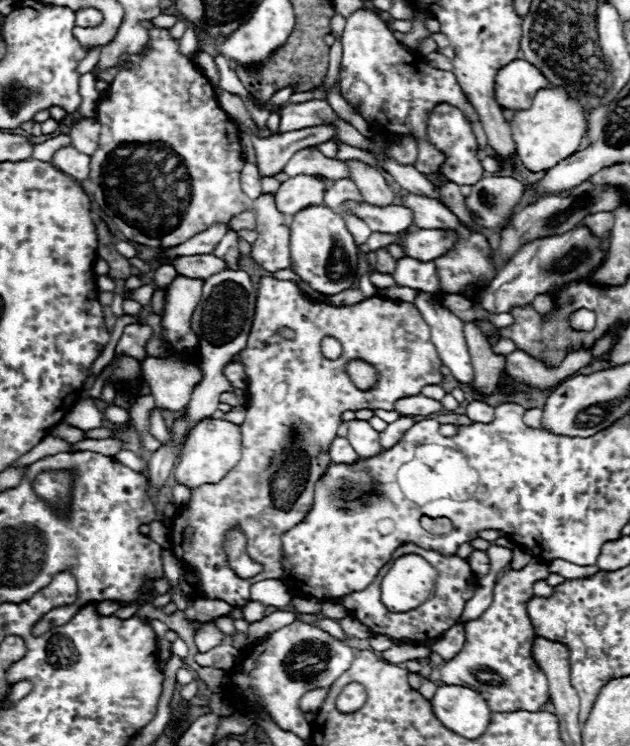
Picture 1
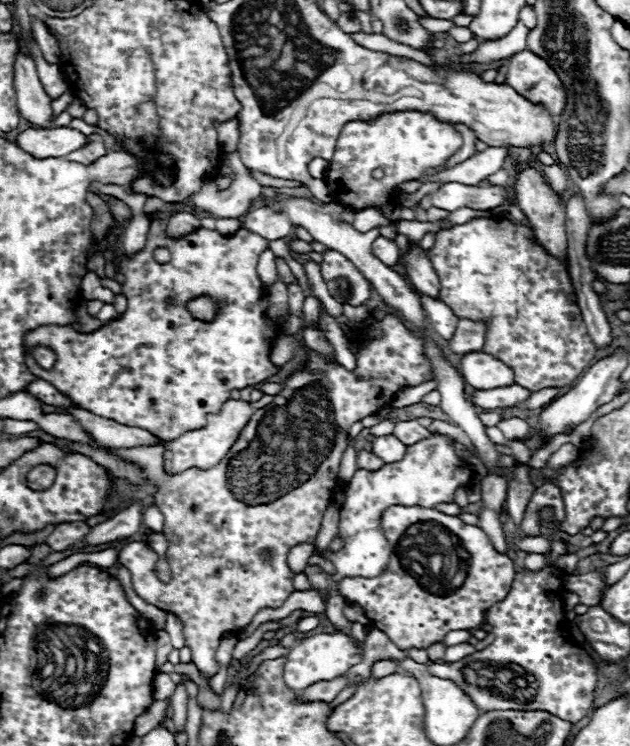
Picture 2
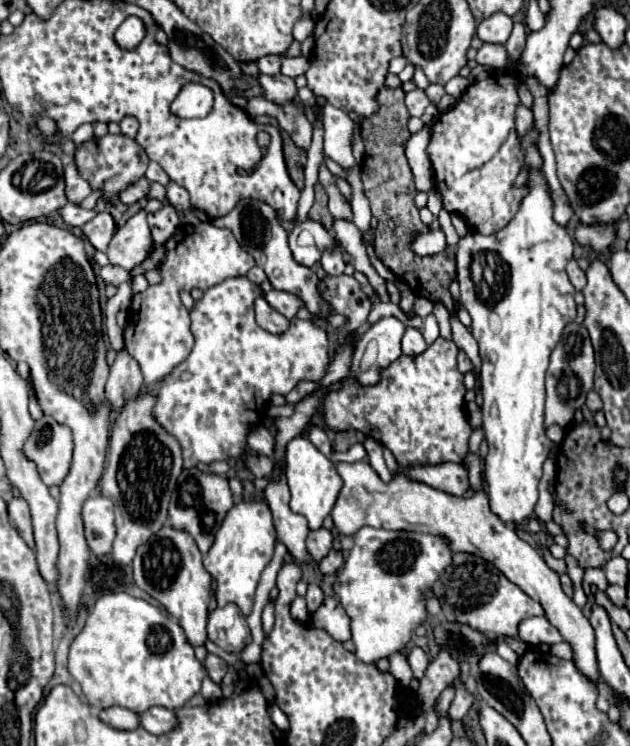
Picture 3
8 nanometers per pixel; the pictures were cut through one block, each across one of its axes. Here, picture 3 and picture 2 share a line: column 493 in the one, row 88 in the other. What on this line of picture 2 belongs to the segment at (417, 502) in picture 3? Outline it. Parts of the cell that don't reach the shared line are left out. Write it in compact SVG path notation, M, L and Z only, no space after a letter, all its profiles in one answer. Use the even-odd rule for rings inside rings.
M522 50L508 60L508 74L504 82L514 86L514 90L518 90L518 94L526 100L544 104L552 116L562 114L566 104L564 86L548 62L530 50Z

